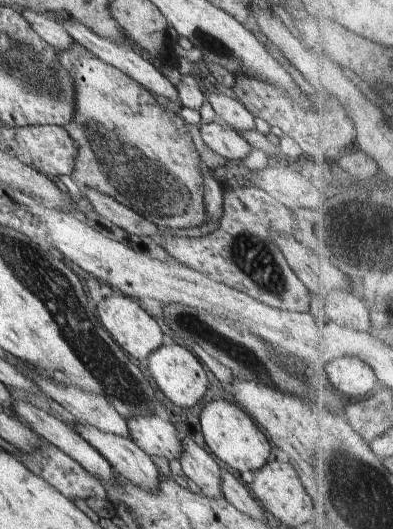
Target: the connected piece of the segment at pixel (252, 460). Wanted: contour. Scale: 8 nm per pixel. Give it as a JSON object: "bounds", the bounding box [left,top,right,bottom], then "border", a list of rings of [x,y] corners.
{"bounds":[200,399,271,473],"border":[[[224,399],[209,402],[200,414],[200,424],[207,447],[215,453],[217,459],[221,459],[229,465],[229,468],[238,473],[256,471],[268,462],[271,445],[269,445],[267,437],[251,419],[251,416],[243,412],[237,405]]]}

